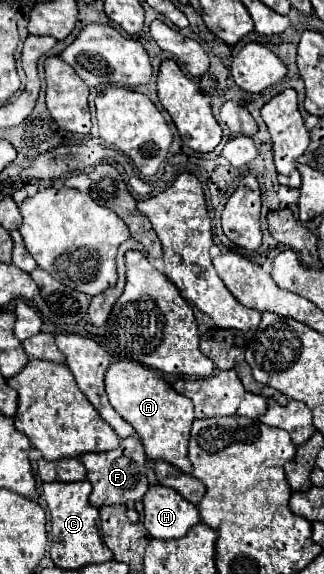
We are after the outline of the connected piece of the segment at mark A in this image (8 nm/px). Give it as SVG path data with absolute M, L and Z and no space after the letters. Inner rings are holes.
M120 360L110 364L106 372L106 394L112 408L140 436L148 460L164 460L186 474L192 472L192 464L188 460L188 436L194 422L190 398L174 392L174 388L168 386L154 370L132 360Z

